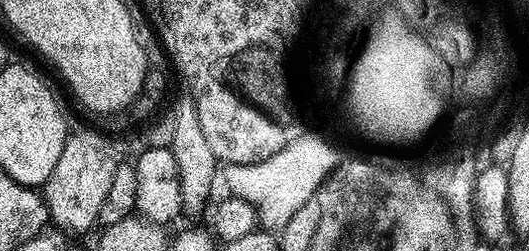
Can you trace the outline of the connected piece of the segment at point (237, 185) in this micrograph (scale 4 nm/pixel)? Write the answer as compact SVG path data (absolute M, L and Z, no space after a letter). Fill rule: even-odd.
M312 133L301 134L261 162L223 167L222 178L224 174L224 186L228 189L225 191L233 198L241 198L251 204L256 209L259 225L269 232L283 230L294 212L298 212L298 208L302 208L302 204L310 200L312 193L342 161L340 146L334 139Z

